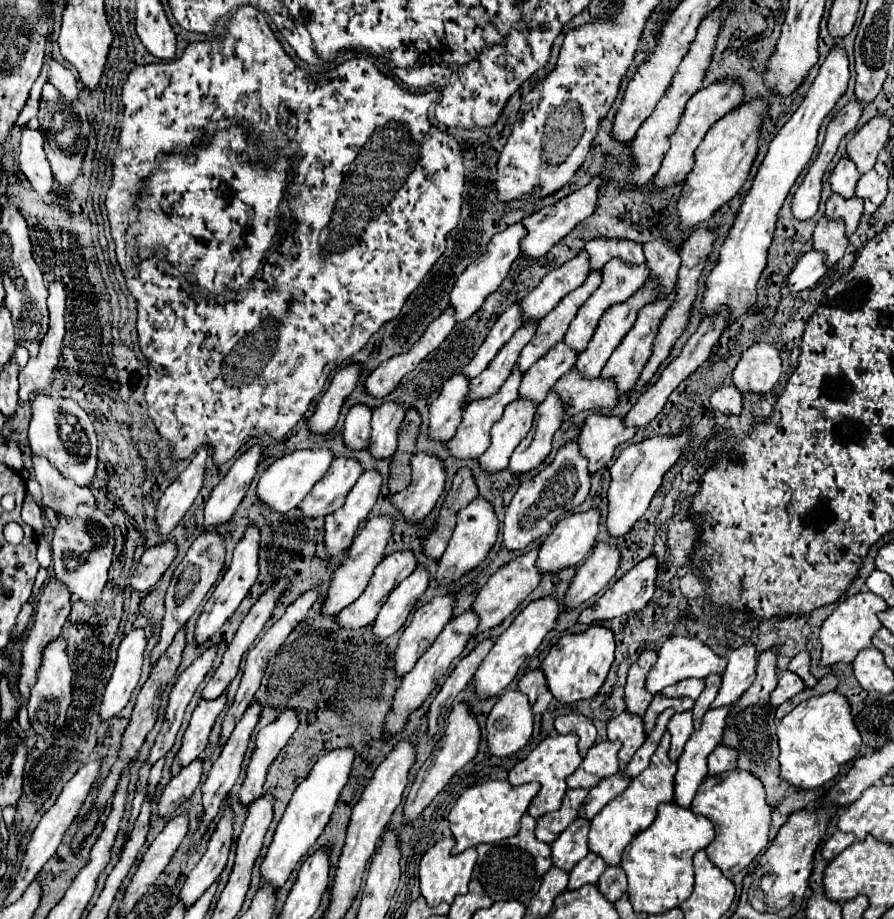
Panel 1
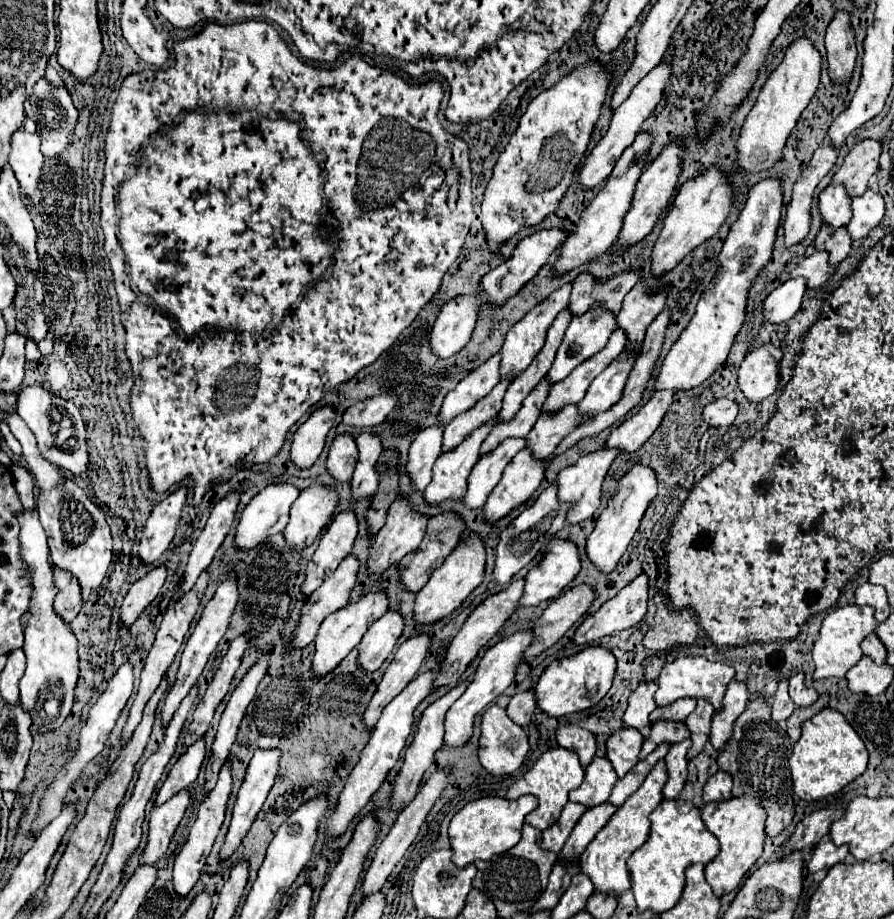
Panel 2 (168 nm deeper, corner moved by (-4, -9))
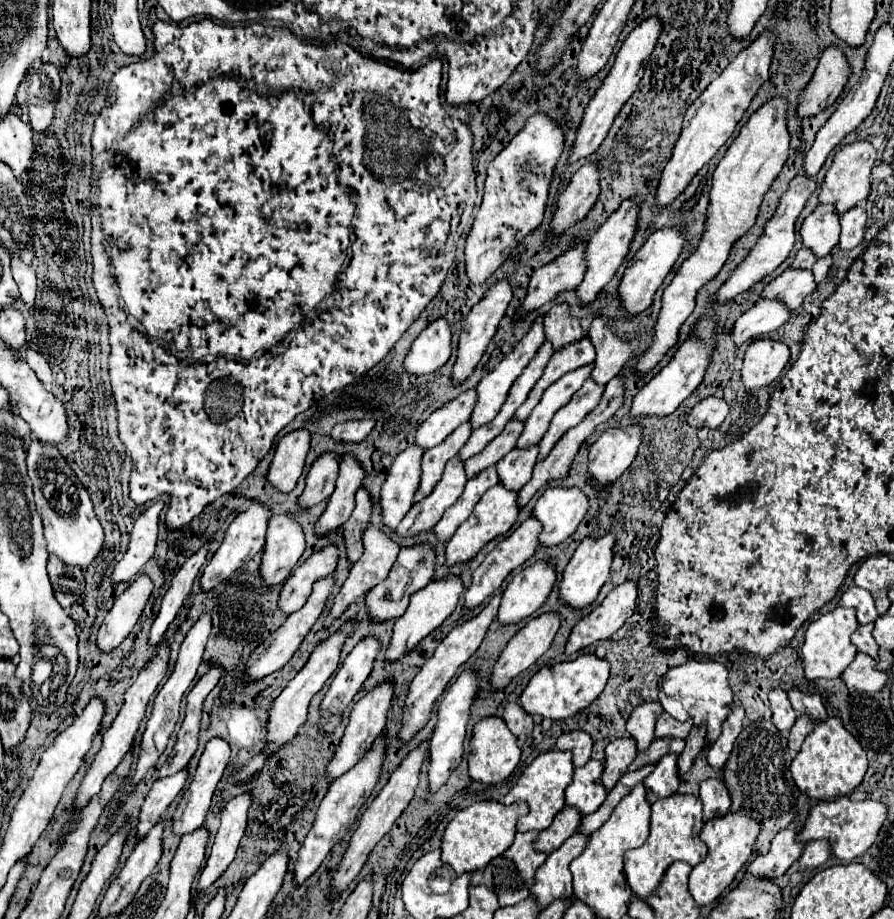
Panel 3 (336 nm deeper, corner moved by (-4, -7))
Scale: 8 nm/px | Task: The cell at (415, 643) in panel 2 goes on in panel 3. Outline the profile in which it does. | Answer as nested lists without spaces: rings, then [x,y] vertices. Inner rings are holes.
[[[380,683],[376,689],[366,693],[358,703],[354,703],[352,713],[350,713],[350,721],[348,721],[346,731],[344,731],[344,737],[342,737],[340,745],[336,747],[336,751],[334,751],[334,757],[326,765],[326,777],[328,777],[330,783],[334,779],[338,779],[340,775],[344,775],[346,771],[350,771],[364,757],[364,753],[372,747],[374,739],[382,733],[382,729],[386,725],[386,713],[388,713],[388,707],[390,707],[392,693],[394,693],[392,683]]]

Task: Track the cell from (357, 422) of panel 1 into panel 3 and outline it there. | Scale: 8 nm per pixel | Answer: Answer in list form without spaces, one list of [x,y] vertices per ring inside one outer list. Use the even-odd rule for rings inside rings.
[[[326,453],[314,461],[306,475],[306,487],[298,497],[298,509],[306,511],[332,495],[334,481],[338,475],[338,463],[340,461],[334,453]]]

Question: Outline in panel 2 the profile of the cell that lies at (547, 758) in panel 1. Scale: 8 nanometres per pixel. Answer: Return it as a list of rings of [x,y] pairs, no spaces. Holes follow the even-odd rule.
[[[556,747],[556,749],[550,749],[546,753],[542,753],[538,757],[538,761],[534,763],[534,767],[530,771],[524,773],[522,779],[518,779],[506,793],[508,799],[518,799],[522,795],[536,795],[540,799],[540,805],[536,807],[536,811],[532,811],[528,817],[526,817],[526,823],[530,823],[532,827],[536,829],[546,829],[548,825],[554,825],[564,809],[564,805],[568,803],[568,791],[570,789],[576,789],[580,787],[582,783],[582,777],[584,777],[584,769],[576,757],[576,753],[572,753],[570,749],[564,749],[564,747]]]

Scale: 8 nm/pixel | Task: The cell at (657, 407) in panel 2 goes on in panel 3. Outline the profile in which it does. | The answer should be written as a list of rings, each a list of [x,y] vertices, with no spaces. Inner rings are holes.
[[[630,425],[624,429],[608,429],[590,447],[588,473],[592,475],[598,489],[598,505],[606,503],[606,489],[630,467],[640,445],[642,429]]]

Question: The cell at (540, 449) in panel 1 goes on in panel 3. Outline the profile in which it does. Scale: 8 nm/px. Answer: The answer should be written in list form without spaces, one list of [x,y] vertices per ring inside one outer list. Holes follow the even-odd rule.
[[[502,485],[490,487],[484,497],[476,503],[476,511],[470,513],[470,517],[458,527],[458,531],[452,535],[452,539],[446,543],[446,561],[444,565],[456,565],[470,561],[486,543],[496,539],[498,535],[510,531],[518,517],[518,505],[516,505],[516,493],[506,491]]]

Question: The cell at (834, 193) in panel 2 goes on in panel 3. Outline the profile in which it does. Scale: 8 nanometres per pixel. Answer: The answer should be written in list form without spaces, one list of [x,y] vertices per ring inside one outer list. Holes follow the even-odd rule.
[[[818,205],[802,221],[802,227],[800,227],[802,245],[814,251],[816,259],[828,255],[832,247],[838,245],[838,235],[840,235],[840,225],[832,205]]]

